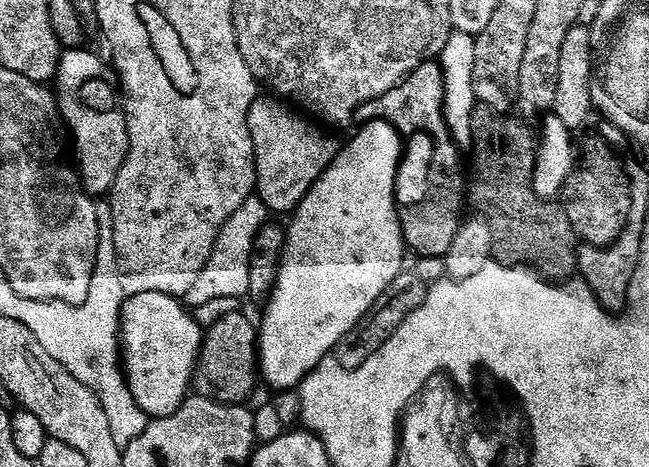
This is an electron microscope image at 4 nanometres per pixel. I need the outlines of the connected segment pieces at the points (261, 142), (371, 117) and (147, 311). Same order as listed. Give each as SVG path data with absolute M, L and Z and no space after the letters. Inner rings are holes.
M268 98L253 100L246 121L246 136L250 141L250 160L256 163L256 192L260 200L272 212L291 213L303 196L309 195L313 184L326 167L324 144L320 141L320 132L307 124L307 119L299 120L291 107L285 106L279 99Z
M437 61L420 64L410 76L405 77L386 94L356 108L352 120L358 126L385 120L404 136L414 136L419 132L434 136L438 130L434 114L436 112L437 115L444 105L444 81L443 69Z
M161 292L129 296L120 305L118 344L122 349L122 372L126 377L126 387L133 402L149 418L169 416L180 409L186 399L184 380L176 365L176 348L199 349L202 343L202 328L192 321L193 313L177 297Z

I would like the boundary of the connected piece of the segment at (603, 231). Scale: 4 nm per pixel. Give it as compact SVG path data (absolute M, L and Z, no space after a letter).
M588 140L580 148L575 168L561 186L559 207L564 213L572 235L581 245L607 248L621 235L622 205L626 200L626 176L616 156L600 140Z

